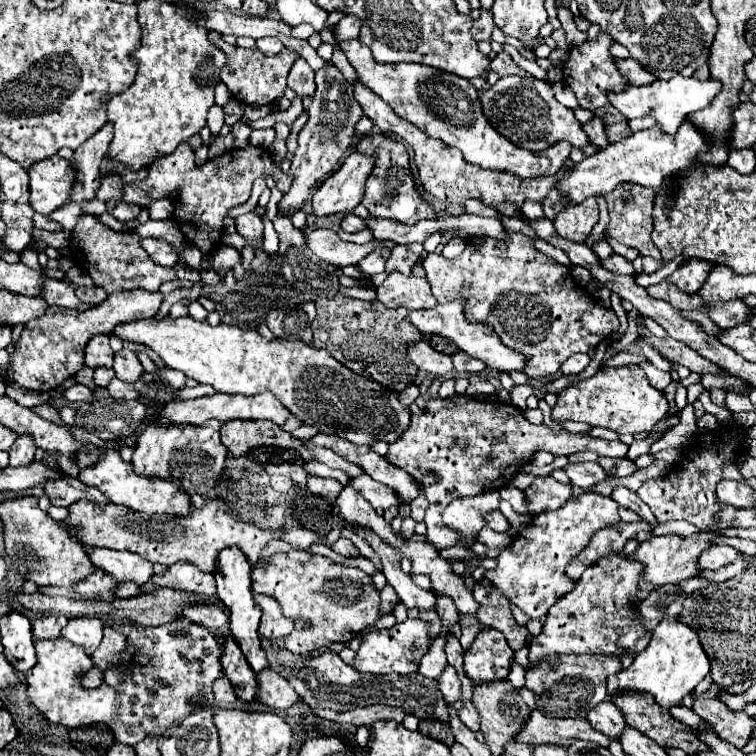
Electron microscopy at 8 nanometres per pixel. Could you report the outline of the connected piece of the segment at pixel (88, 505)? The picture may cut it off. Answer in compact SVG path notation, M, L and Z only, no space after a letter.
M81 500L75 502L73 506L69 506L69 516L67 516L67 524L75 524L75 528L79 530L79 538L87 544L87 546L105 546L105 548L113 548L113 550L129 550L129 552L137 552L143 558L147 558L149 562L159 562L165 566L171 566L179 560L187 560L193 562L195 566L199 566L203 572L215 572L215 562L217 562L217 554L219 550L227 548L227 546L241 546L241 550L247 554L249 562L257 562L261 548L273 540L273 538L281 538L291 542L293 546L305 548L313 542L317 542L315 532L307 530L307 528L295 528L291 532L269 532L269 530L259 530L253 524L247 522L239 522L235 518L231 518L229 514L225 514L217 504L207 502L203 508L195 508L195 512L201 514L191 514L191 518L171 518L167 514L135 514L133 510L125 510L125 506L115 506L115 504L107 504L107 506L97 506L97 502L91 500Z

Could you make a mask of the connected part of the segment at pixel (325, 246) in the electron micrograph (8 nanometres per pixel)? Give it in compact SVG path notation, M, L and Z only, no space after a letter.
M317 228L309 234L305 234L305 240L307 240L307 248L311 248L311 252L315 256L319 256L323 262L329 262L333 266L355 264L361 258L365 258L371 250L375 250L377 246L387 246L387 248L395 246L395 242L391 242L391 240L367 242L363 246L343 242L335 230L327 230L327 228Z

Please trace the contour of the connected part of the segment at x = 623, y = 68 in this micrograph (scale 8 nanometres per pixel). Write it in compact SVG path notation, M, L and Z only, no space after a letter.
M617 58L615 66L627 78L629 84L647 84L655 80L655 76L647 74L647 70L643 70L643 66L639 66L639 62L635 62L633 58Z

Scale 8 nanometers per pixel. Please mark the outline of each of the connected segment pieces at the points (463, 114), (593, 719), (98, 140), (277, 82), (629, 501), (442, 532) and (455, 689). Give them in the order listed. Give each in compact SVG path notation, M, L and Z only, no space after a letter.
M359 40L341 42L341 48L351 66L355 68L359 82L363 82L375 94L379 94L395 110L395 114L421 128L427 136L439 138L447 146L459 148L463 152L463 158L471 164L491 170L507 170L521 178L537 178L557 174L557 170L563 166L565 158L571 152L569 142L559 142L541 152L523 150L507 142L507 138L499 136L497 130L485 120L483 110L479 106L479 94L465 78L411 62L379 64L373 60L371 50L363 46Z
M605 700L605 702L601 702L601 706L591 708L585 718L595 730L599 730L611 738L619 738L619 734L627 726L621 710L611 700Z
M107 122L99 132L93 134L93 138L85 140L75 150L77 180L75 180L75 188L71 192L73 202L83 202L83 200L89 200L95 196L95 190L99 188L99 180L101 180L99 168L109 150L111 134L113 134L113 124Z
M237 48L235 54L227 56L227 70L221 74L221 82L227 84L233 98L243 104L273 104L277 98L283 96L283 88L287 86L287 74L295 62L297 54L291 54L291 50L283 50L277 56L263 56L261 50L247 50Z
M618 486L613 490L611 496L620 506L627 506L627 508L635 510L635 512L637 512L641 518L645 518L649 524L657 524L657 522L655 522L655 516L651 514L651 510L647 510L647 504L645 504L635 492L631 492L631 490L627 490L627 488L623 486Z
M425 392L411 404L409 430L403 432L403 438L399 438L399 442L389 446L389 452L385 458L393 466L409 472L415 480L419 480L425 486L425 498L429 500L429 510L424 518L424 523L427 524L427 540L433 542L437 550L443 550L443 548L455 546L457 532L443 526L441 510L437 506L445 506L455 498L491 492L491 490L497 490L497 488L509 484L515 478L515 474L527 466L527 462L531 460L531 456L537 450L545 450L555 456L573 454L573 452L581 452L581 450L593 450L599 456L625 458L629 452L629 446L623 444L621 440L611 442L611 440L603 440L603 438L593 438L583 432L573 434L573 432L567 432L565 428L553 430L547 424L531 424L529 420L525 420L523 412L513 404L501 404L501 402L489 402L489 400L481 402L481 400L463 396L463 394L453 396L453 398L441 398L441 396L431 396L429 392Z
M447 666L441 672L441 676L439 676L439 690L441 690L443 698L449 704L461 700L461 680L459 680L459 676L457 676L457 672L455 672L453 666Z

